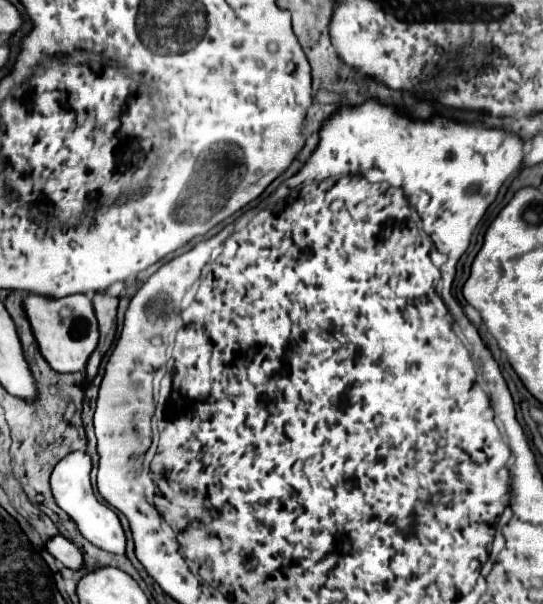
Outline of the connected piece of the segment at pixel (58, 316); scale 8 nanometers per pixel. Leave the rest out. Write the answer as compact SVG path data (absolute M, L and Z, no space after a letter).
M31 294L25 300L25 310L39 350L51 368L57 372L85 372L87 360L99 342L99 324L91 300L85 294L71 294L59 300Z

